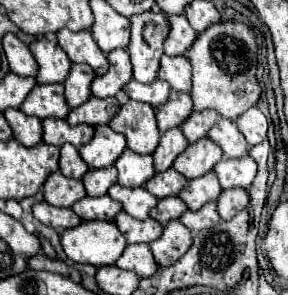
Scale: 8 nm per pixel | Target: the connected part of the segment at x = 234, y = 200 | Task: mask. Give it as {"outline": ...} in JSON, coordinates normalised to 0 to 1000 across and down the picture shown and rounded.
{"outline":[[[847,637],[771,644],[750,692],[757,692],[757,725],[771,732],[771,746],[792,746],[813,725],[826,725],[840,705],[861,698],[861,651]]]}

